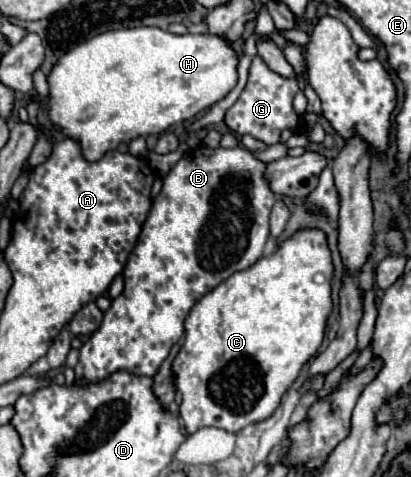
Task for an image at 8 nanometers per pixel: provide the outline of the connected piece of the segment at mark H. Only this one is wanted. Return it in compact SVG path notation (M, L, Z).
M158 27L106 31L70 49L54 63L46 77L48 101L44 107L50 123L58 127L64 137L78 139L84 159L98 161L108 151L118 149L120 143L130 143L142 135L160 135L224 99L236 85L236 65L238 57L234 49L216 35L172 35Z

